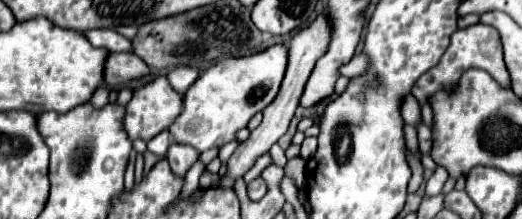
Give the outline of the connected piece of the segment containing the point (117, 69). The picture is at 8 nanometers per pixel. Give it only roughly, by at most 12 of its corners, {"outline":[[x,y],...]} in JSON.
{"outline":[[110,53],[104,83],[122,87],[150,67],[138,55]]}

